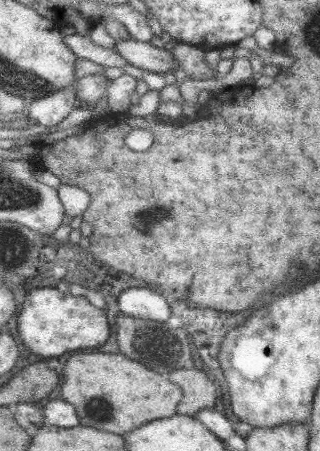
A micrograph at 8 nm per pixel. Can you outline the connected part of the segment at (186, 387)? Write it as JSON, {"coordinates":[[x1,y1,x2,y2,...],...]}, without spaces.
{"coordinates":[[178,369,170,373,170,379,183,390,184,397,177,414,195,417,198,411,214,407,218,399,218,387,200,369]]}

